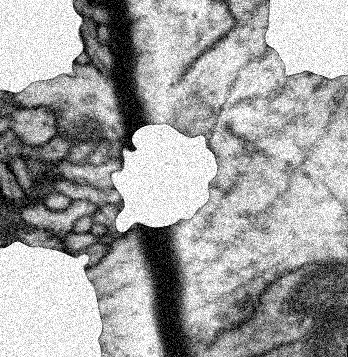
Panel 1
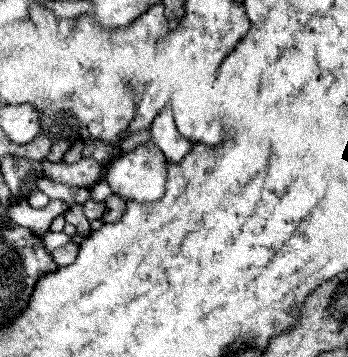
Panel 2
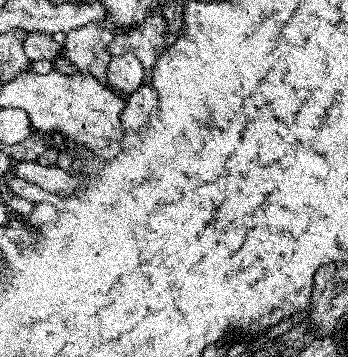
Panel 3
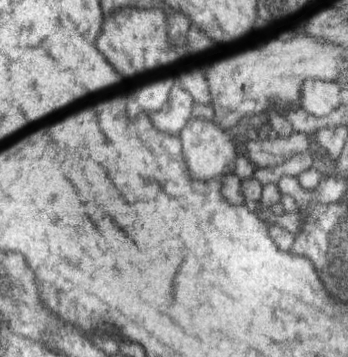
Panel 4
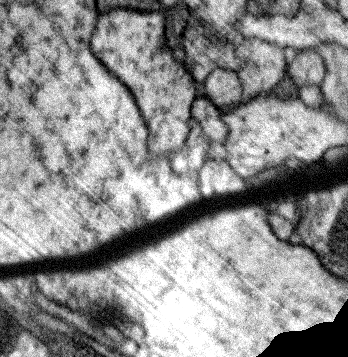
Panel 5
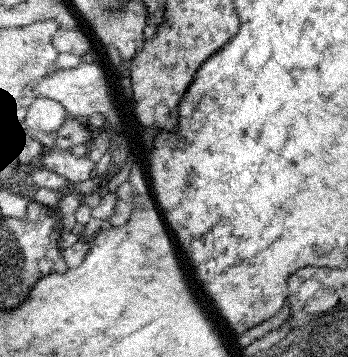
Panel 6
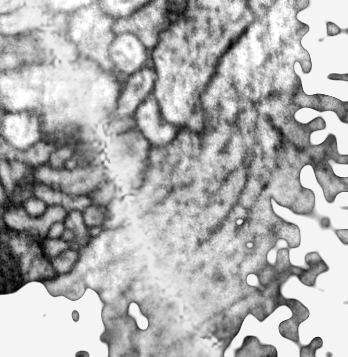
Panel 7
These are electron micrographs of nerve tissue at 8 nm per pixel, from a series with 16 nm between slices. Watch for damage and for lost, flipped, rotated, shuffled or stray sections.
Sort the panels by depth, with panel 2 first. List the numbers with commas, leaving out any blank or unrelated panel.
2, 1, 7, 4, 3, 5, 6

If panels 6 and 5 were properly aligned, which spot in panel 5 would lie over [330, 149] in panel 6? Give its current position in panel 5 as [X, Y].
[0, 171]

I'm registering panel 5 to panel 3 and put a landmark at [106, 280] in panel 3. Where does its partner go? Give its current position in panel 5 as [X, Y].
[240, 263]

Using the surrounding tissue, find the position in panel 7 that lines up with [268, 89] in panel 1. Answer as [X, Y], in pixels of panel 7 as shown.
[290, 83]

